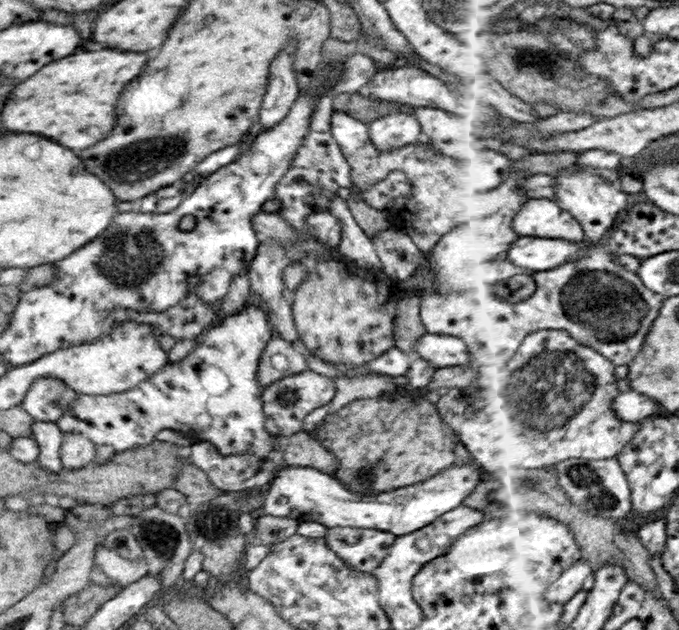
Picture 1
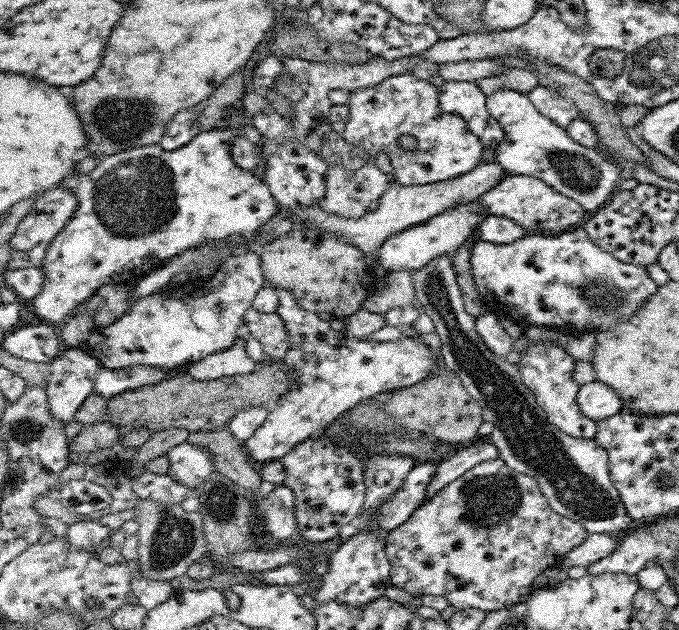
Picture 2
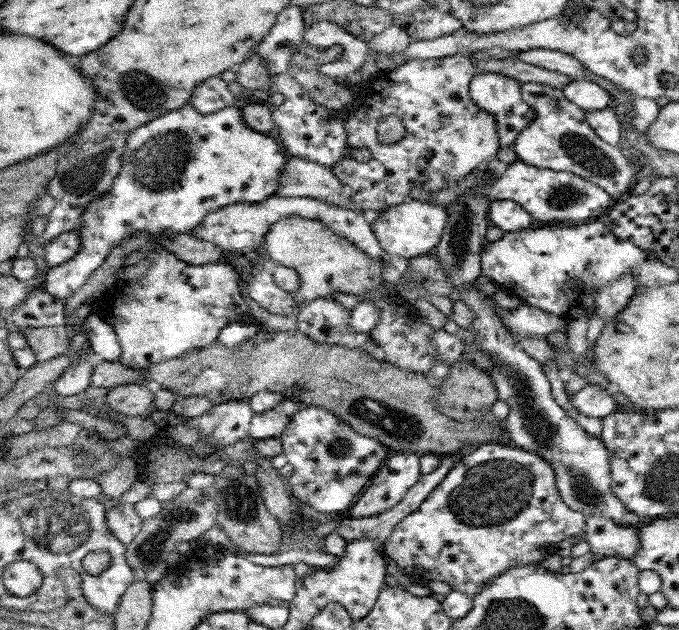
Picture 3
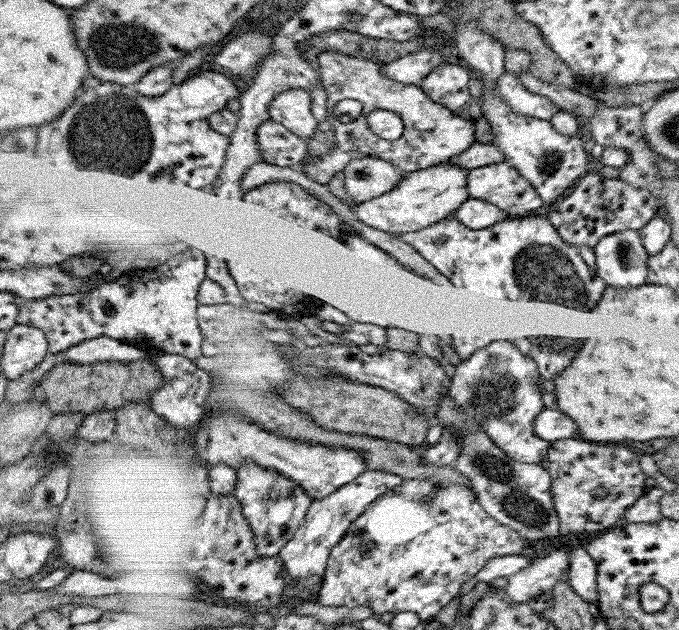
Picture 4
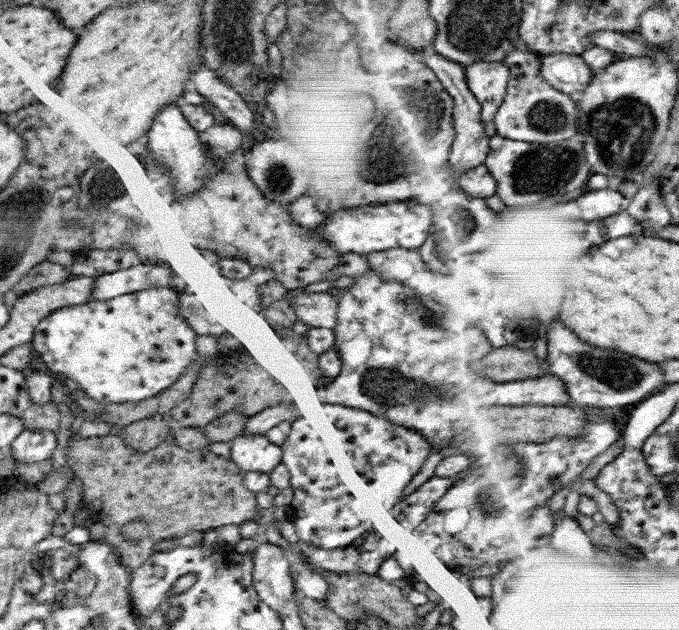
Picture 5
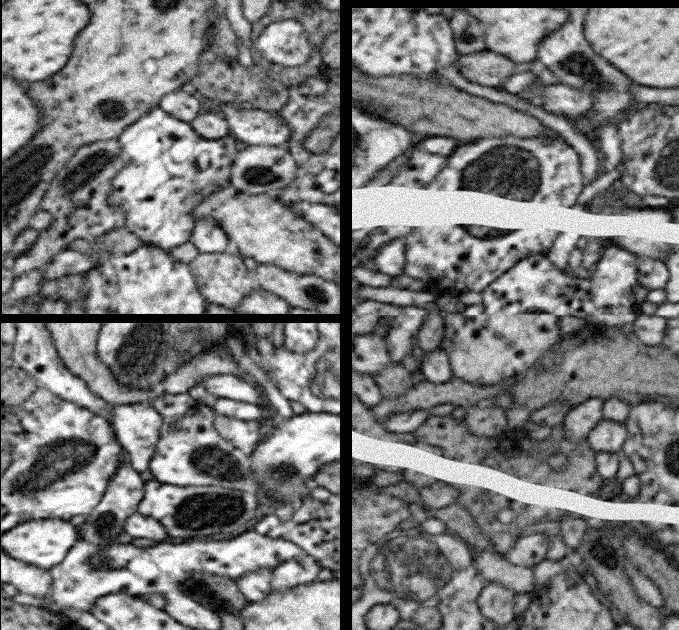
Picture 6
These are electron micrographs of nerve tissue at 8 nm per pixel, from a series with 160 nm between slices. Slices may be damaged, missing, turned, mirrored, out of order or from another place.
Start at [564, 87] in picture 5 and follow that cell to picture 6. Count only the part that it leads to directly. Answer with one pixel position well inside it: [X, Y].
[243, 434]

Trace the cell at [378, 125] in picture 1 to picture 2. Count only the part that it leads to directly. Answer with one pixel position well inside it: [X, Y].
[474, 70]

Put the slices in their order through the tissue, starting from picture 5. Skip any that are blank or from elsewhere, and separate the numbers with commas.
5, 6, 3, 2, 4, 1

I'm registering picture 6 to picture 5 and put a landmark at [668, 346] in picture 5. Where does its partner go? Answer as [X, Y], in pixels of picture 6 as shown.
[676, 70]

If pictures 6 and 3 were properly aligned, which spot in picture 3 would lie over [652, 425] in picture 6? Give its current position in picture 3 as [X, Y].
[312, 417]

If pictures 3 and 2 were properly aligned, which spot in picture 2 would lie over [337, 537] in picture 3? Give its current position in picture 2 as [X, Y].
[335, 557]

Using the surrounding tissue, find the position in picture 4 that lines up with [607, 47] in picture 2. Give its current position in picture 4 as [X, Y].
[597, 30]

